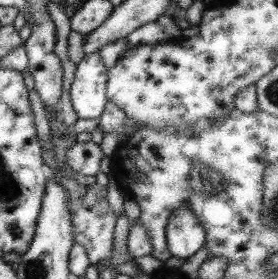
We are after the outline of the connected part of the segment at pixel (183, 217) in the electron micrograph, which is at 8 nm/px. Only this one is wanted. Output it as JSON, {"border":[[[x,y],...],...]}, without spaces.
{"border":[[[179,206],[166,220],[166,250],[170,257],[186,260],[203,247],[205,232],[187,206]]]}

